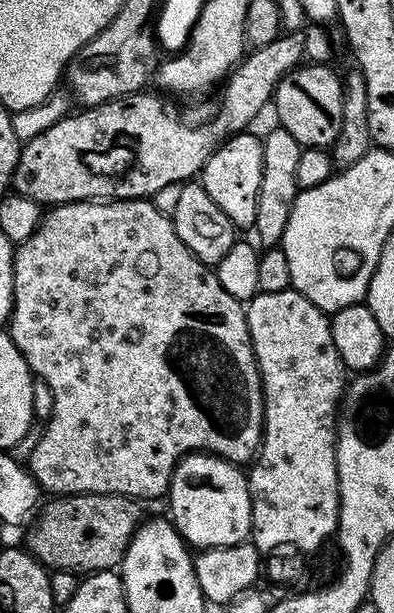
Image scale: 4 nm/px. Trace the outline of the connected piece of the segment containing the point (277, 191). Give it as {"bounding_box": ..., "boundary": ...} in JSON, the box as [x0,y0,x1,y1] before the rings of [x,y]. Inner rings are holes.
{"bounding_box":[253,125,304,248],"boundary":[[[272,125],[268,134],[262,135],[263,163],[261,164],[261,188],[257,192],[257,216],[253,234],[259,237],[258,245],[263,248],[278,247],[283,241],[285,224],[289,224],[289,212],[300,192],[297,184],[297,160],[301,160],[304,147],[285,132],[281,125]]]}

